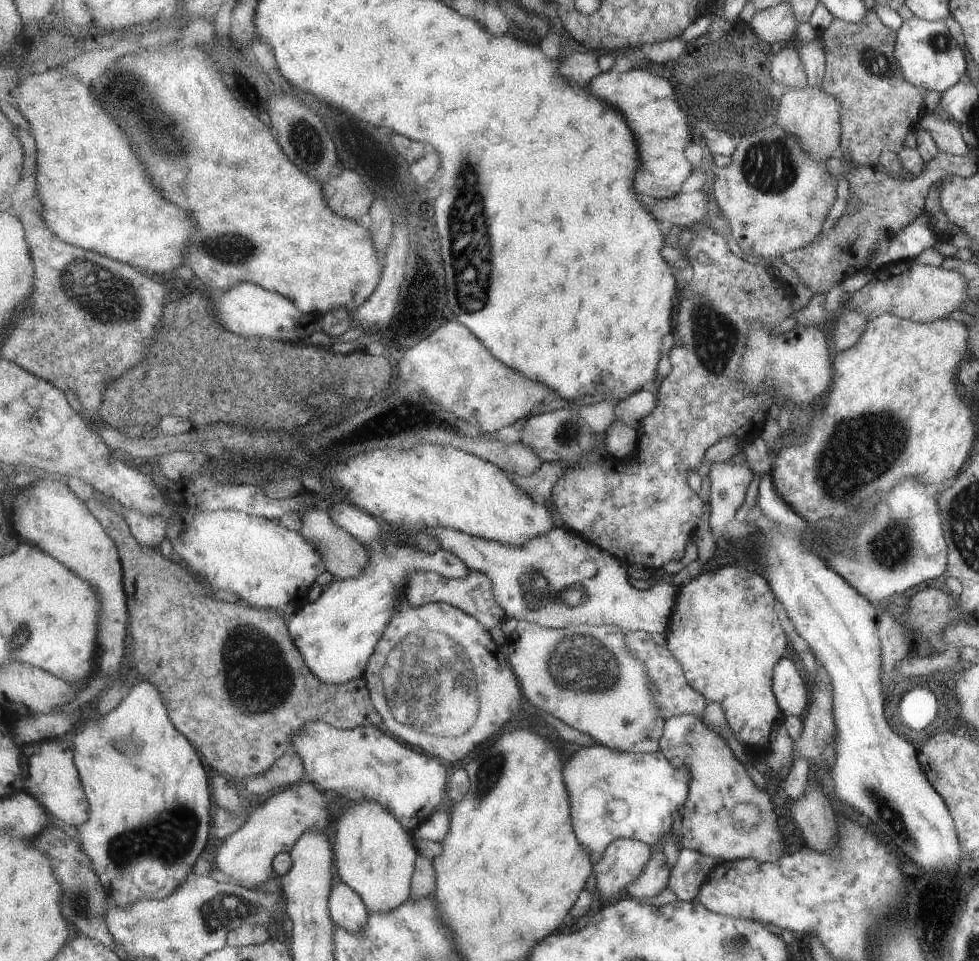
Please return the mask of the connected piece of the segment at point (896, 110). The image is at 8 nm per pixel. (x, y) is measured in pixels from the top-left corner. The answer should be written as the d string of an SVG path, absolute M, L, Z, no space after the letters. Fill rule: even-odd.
M869 10L860 25L834 19L819 36L826 56L822 86L839 101L841 109L838 153L850 153L856 165L879 166L885 148L900 153L906 136L919 128L926 112L923 102L926 90L905 80L895 58L897 32L884 26L873 10Z

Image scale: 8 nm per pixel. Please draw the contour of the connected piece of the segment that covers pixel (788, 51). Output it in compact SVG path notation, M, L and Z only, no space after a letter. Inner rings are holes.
M796 42L782 45L782 51L771 61L771 78L784 90L808 86Z

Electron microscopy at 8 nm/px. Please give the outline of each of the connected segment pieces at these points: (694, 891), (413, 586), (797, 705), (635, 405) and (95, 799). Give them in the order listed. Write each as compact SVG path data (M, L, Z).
M683 848L671 874L671 884L681 901L693 902L700 897L701 888L713 869L724 862L698 853L696 849Z
M473 569L466 579L446 579L435 573L417 573L409 581L408 596L409 602L416 607L424 607L435 603L452 604L464 610L468 615L472 615L490 632L500 627L503 621L509 618L506 610L495 598L492 578L484 572L477 572Z
M789 655L774 666L771 682L775 700L784 717L802 718L810 704L810 688Z
M654 392L635 393L626 401L625 409L618 412L614 422L627 423L630 427L635 427L642 432L646 418L649 418L658 406L659 398Z
M142 680L135 684L126 694L123 701L117 705L113 711L108 714L96 715L97 712L91 708L87 713L83 714L83 720L78 727L74 736L69 737L69 741L73 744L76 754L76 764L81 772L82 780L89 796L92 806L92 818L86 824L76 827L78 836L73 839L80 844L89 856L95 873L100 876L103 885L109 894L116 900L116 904L120 906L134 906L134 902L142 902L142 900L164 900L170 898L174 892L178 892L178 888L182 883L188 882L193 877L194 866L200 860L200 856L208 842L210 842L210 832L212 832L212 790L210 790L210 782L208 782L208 772L206 766L198 754L194 743L177 727L174 722L173 714L170 714L170 708L160 692L160 688L151 681Z

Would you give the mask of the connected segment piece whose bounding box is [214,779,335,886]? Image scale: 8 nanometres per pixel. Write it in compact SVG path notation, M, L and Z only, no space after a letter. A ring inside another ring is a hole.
M313 781L299 783L274 795L254 811L240 831L233 834L219 849L215 868L224 874L250 884L263 885L276 876L275 860L280 853L291 853L308 830L333 835L334 820L326 808L326 800Z

